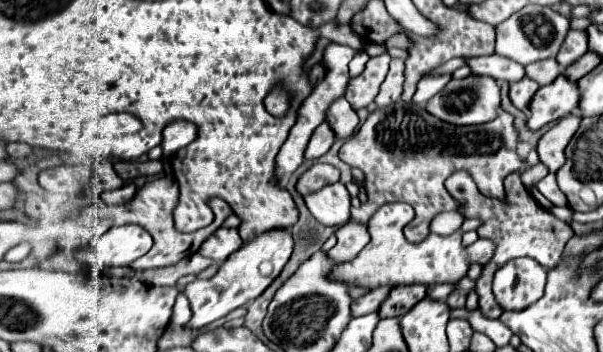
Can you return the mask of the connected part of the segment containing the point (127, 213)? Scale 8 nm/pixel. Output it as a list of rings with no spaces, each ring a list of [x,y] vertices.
[[[165,175],[165,177],[159,177],[159,179],[153,179],[153,181],[147,181],[139,191],[137,195],[129,201],[129,203],[123,203],[123,205],[117,205],[113,209],[113,223],[115,225],[123,225],[123,223],[135,223],[135,225],[141,225],[143,229],[147,229],[155,241],[155,245],[142,257],[135,260],[130,267],[135,269],[151,269],[151,267],[165,267],[165,265],[173,265],[181,259],[185,259],[187,255],[193,255],[201,243],[215,231],[221,227],[221,223],[225,221],[227,215],[231,215],[231,209],[225,201],[221,199],[213,199],[213,213],[215,213],[215,219],[211,225],[195,231],[195,233],[181,233],[175,229],[173,225],[173,209],[177,207],[177,201],[179,201],[179,185],[175,181],[173,175]]]

